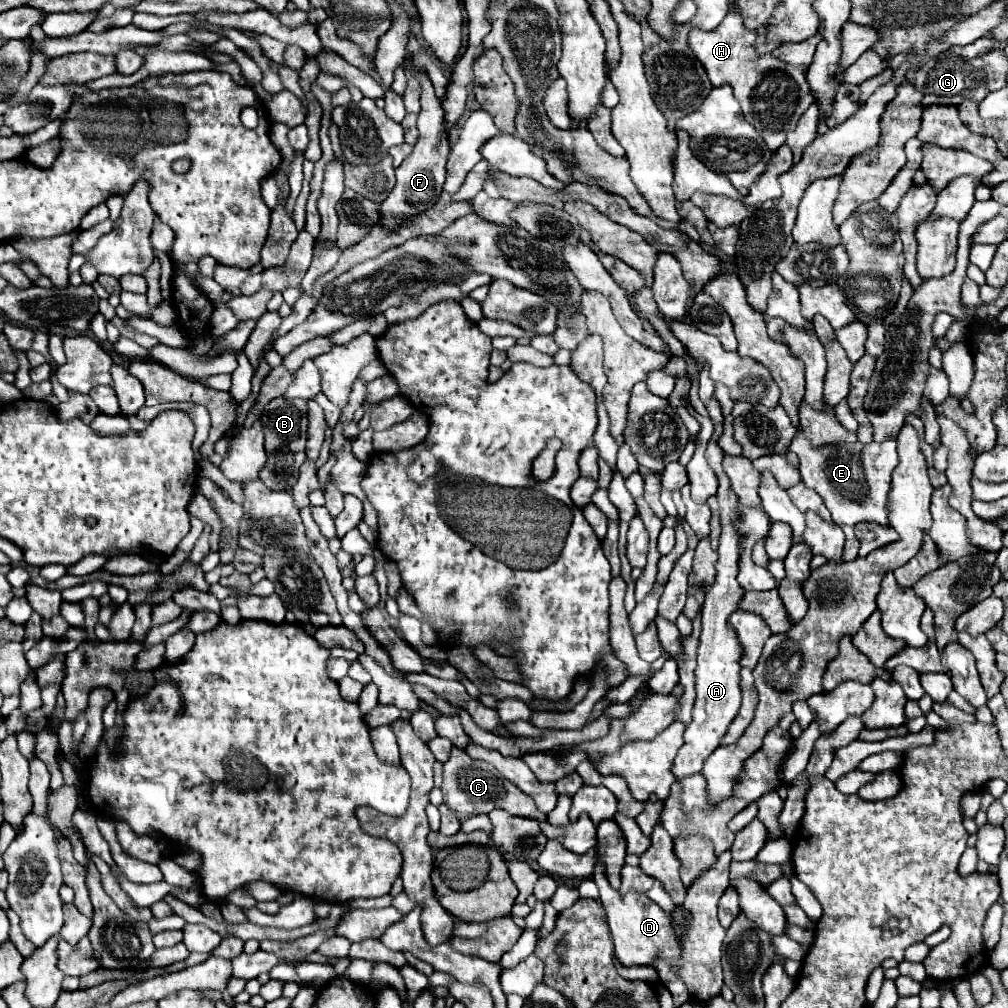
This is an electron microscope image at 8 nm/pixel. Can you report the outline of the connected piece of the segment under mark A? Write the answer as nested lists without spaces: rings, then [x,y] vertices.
[[[708,366],[700,368],[700,398],[708,408],[708,414],[714,422],[714,434],[708,442],[706,448],[706,460],[710,468],[718,476],[718,504],[720,504],[720,518],[722,518],[722,536],[720,536],[720,546],[718,546],[718,562],[716,562],[716,582],[712,588],[706,592],[706,600],[702,606],[702,636],[700,636],[700,646],[698,646],[698,666],[694,670],[696,674],[696,702],[692,710],[692,722],[686,726],[684,732],[684,744],[678,750],[678,756],[674,758],[672,772],[676,780],[682,780],[686,776],[698,774],[704,766],[704,760],[720,746],[720,738],[724,736],[726,728],[730,722],[736,718],[738,708],[740,708],[740,656],[742,656],[742,646],[734,634],[734,630],[728,626],[728,616],[736,610],[736,604],[740,602],[744,590],[736,582],[738,574],[738,532],[732,528],[732,522],[740,518],[738,514],[738,496],[730,490],[730,478],[722,470],[722,448],[716,444],[720,434],[722,434],[722,412],[718,402],[712,396],[714,392],[714,382],[708,376]]]

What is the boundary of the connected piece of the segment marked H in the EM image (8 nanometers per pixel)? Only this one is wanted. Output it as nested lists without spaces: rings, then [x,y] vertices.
[[[738,10],[726,14],[726,18],[714,30],[692,28],[688,34],[688,46],[702,62],[712,86],[730,84],[748,122],[760,132],[770,150],[776,150],[786,142],[788,132],[794,130],[796,122],[814,102],[814,98],[810,96],[806,72],[802,66],[786,64],[772,54],[760,56],[754,50],[754,40],[756,32],[746,30]]]

